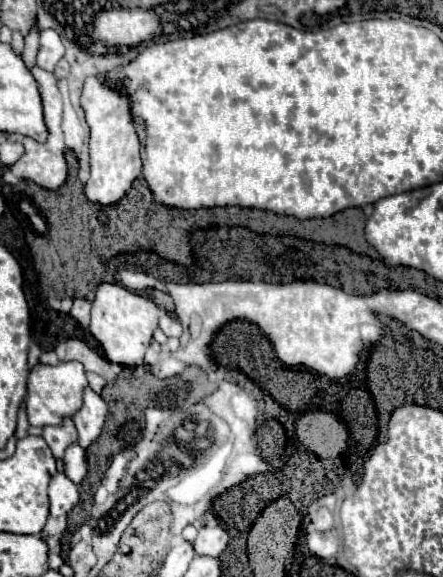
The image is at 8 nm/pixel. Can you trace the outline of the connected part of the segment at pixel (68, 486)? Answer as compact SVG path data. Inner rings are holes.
M56 472L50 480L48 496L50 496L50 516L58 518L68 514L78 504L78 486L74 486L74 482L70 482L70 478L66 478L64 472Z

